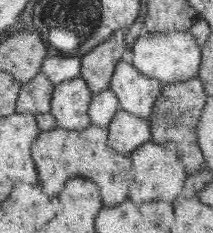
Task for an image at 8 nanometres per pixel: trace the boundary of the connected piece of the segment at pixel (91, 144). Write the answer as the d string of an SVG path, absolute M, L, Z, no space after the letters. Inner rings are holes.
M91 125L82 129L64 129L56 126L52 129L40 130L30 146L31 158L36 162L40 182L50 186L48 190L64 184L64 180L82 176L90 178L98 184L104 204L118 204L118 200L126 200L132 182L120 162L128 162L128 157L118 153L107 143L107 127Z

